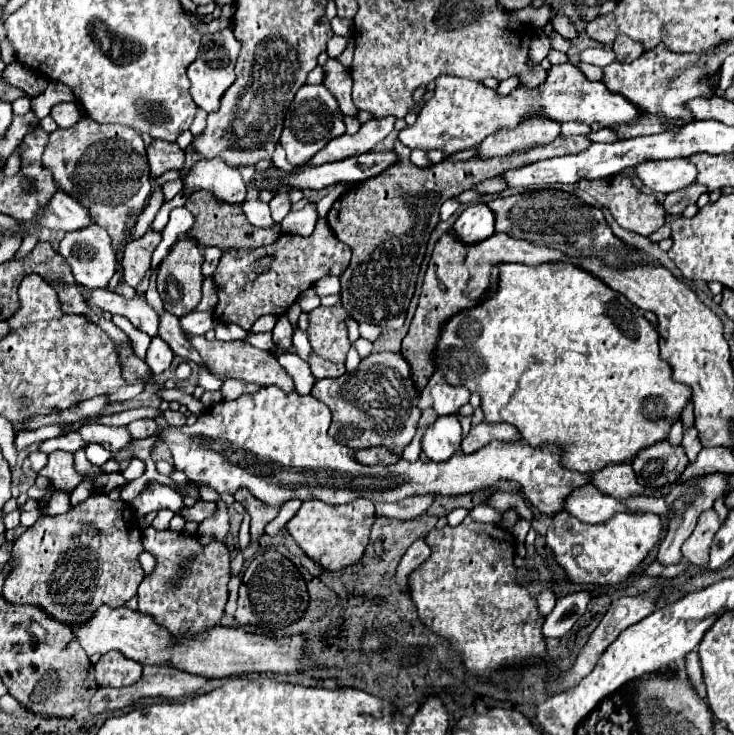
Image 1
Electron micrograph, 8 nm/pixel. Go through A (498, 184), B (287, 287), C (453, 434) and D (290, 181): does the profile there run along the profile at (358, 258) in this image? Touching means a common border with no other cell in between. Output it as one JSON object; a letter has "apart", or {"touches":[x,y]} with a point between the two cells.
{"A":{"touches":[483,180]},"B":{"touches":[341,242]},"C":"apart","D":{"touches":[386,168]}}

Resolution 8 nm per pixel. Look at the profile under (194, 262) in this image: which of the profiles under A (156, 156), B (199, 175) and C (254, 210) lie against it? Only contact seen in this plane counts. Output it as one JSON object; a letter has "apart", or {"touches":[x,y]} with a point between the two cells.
{"A":"apart","B":"apart","C":"apart"}

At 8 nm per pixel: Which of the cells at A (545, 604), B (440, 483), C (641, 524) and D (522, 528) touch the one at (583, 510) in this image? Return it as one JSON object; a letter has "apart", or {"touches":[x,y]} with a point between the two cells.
{"A":"apart","B":{"touches":[571,491]},"C":{"touches":[592,522]},"D":"apart"}

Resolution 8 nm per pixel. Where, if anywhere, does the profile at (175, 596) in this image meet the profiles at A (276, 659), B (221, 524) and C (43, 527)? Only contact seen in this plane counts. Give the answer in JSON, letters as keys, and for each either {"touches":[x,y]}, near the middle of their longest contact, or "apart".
{"A":{"touches":[169,633]},"B":{"touches":[209,541]},"C":{"touches":[138,586]}}

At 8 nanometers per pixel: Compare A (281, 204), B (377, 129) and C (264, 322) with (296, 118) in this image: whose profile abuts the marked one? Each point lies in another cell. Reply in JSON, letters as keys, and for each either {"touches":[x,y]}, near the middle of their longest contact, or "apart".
{"A":"apart","B":{"touches":[325,146]},"C":"apart"}

